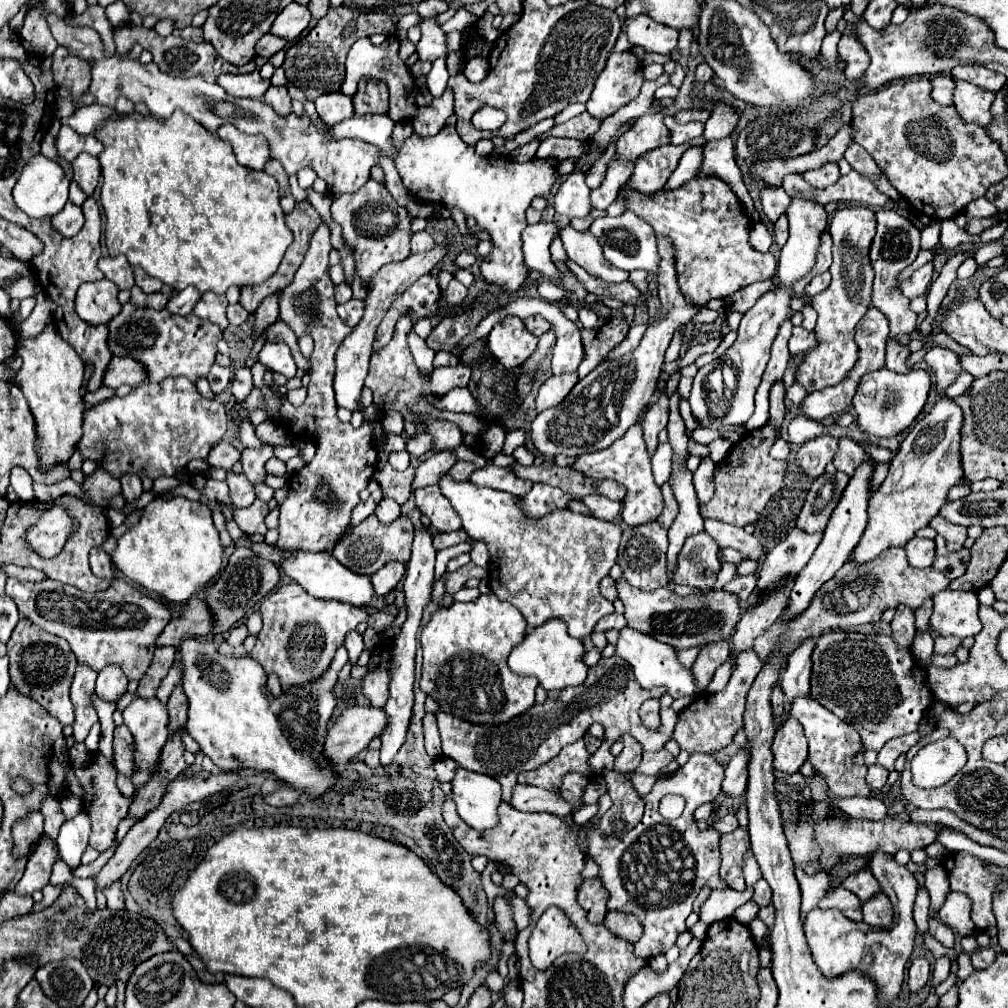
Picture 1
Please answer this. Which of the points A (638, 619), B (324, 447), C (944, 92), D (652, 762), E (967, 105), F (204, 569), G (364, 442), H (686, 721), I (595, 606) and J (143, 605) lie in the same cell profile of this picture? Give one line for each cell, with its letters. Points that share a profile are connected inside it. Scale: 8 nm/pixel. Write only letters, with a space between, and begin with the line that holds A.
A
B G
C
D
E
F
H
I
J

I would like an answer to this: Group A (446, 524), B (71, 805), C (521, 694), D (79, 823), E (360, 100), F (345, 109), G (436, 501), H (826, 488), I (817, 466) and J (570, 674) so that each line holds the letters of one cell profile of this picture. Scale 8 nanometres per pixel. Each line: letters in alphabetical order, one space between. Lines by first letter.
A G
B
C
D
E
F
H
I
J

